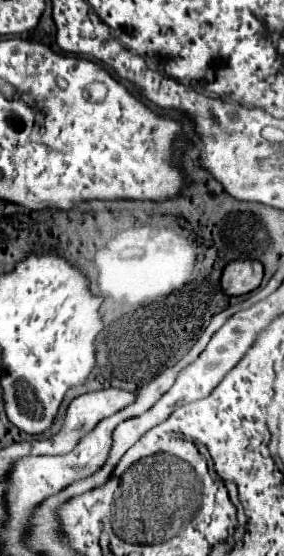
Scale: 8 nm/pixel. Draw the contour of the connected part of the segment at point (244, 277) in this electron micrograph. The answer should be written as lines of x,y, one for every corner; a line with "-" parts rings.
231,261
221,275
221,289
227,297
239,297
255,291
263,281
259,261

